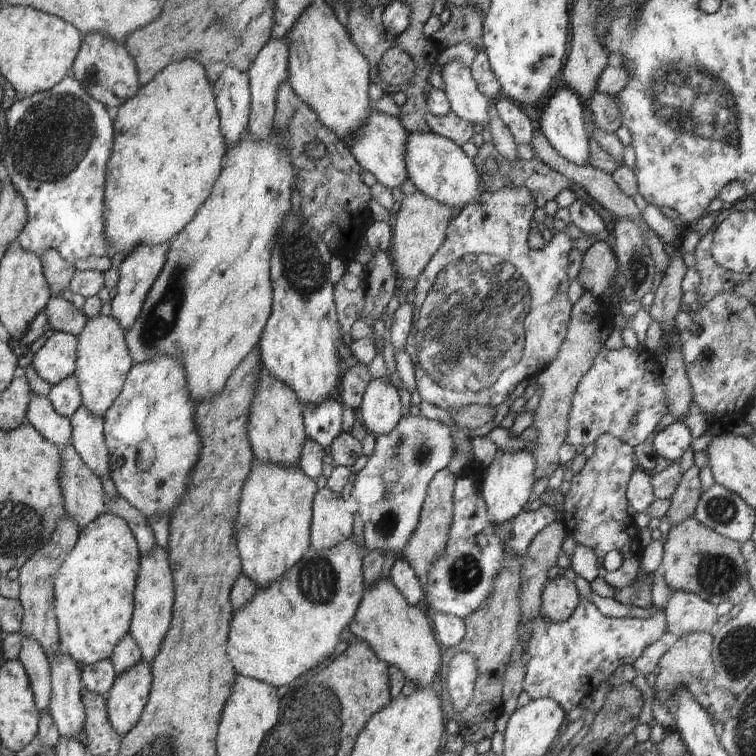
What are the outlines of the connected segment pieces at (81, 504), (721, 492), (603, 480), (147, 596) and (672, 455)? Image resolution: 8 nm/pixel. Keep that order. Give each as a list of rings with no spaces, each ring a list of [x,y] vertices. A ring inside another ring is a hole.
[[[68,443],[59,448],[59,485],[63,492],[65,512],[79,526],[80,531],[92,519],[106,513],[102,483],[76,449]]]
[[[714,483],[700,495],[693,517],[726,538],[746,542],[755,525],[755,510],[740,495]]]
[[[604,433],[602,436],[599,436],[594,446],[594,453],[590,458],[587,458],[582,470],[572,477],[570,490],[563,497],[561,522],[565,526],[567,534],[571,535],[578,545],[586,545],[594,550],[600,564],[598,567],[600,578],[604,578],[610,586],[619,591],[624,587],[629,587],[637,580],[638,574],[640,574],[641,556],[644,550],[640,541],[640,530],[634,522],[633,513],[630,511],[629,502],[627,501],[627,484],[637,467],[637,463],[634,457],[634,449],[610,433]],[[610,550],[616,550],[623,556],[619,569],[611,572],[604,569],[602,565],[604,556]]]
[[[154,545],[147,555],[139,558],[133,590],[133,615],[129,633],[139,644],[143,660],[150,664],[160,650],[160,642],[170,626],[174,602],[174,579],[166,550]]]
[[[676,420],[656,434],[652,444],[658,456],[677,462],[690,448],[694,435],[684,422]]]

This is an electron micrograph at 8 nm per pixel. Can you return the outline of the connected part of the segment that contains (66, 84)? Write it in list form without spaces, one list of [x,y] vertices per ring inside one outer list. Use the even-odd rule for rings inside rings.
[[[65,76],[50,90],[14,102],[6,114],[6,122],[6,154],[1,161],[8,170],[11,185],[25,200],[27,208],[27,221],[18,238],[20,246],[38,258],[45,250],[55,250],[71,265],[79,258],[108,256],[109,243],[103,233],[103,194],[104,171],[113,145],[113,120],[107,108],[92,98],[78,80]]]

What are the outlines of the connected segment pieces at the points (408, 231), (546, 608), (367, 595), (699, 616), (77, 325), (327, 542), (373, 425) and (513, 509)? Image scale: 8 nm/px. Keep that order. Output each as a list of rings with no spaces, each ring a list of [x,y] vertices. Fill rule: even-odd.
[[[423,192],[409,194],[397,205],[396,225],[393,233],[391,257],[396,275],[406,278],[418,278],[430,262],[433,254],[443,245],[446,229],[452,219],[452,208],[446,203],[438,202]]]
[[[570,574],[549,579],[541,594],[540,614],[555,623],[565,621],[578,606],[579,596]]]
[[[379,578],[369,587],[365,587],[349,628],[357,639],[370,645],[381,661],[396,665],[402,670],[406,679],[412,680],[419,687],[440,686],[440,642],[433,632],[432,624],[420,609],[404,598],[390,578]]]
[[[671,591],[662,610],[670,632],[668,635],[673,639],[692,632],[709,633],[718,618],[715,605],[686,591]]]
[[[51,296],[42,312],[52,329],[73,334],[75,337],[80,334],[87,321],[87,316],[82,310],[79,311],[70,301],[59,296]]]
[[[327,486],[323,489],[317,489],[313,498],[313,515],[309,528],[311,532],[311,545],[315,549],[328,549],[331,546],[336,546],[336,543],[342,542],[345,538],[353,536],[353,514],[346,509],[344,501],[340,493],[329,489]]]
[[[372,379],[358,408],[361,422],[378,435],[391,433],[403,417],[398,389],[384,379]]]
[[[498,449],[491,463],[487,467],[485,477],[480,482],[480,495],[485,500],[485,507],[489,512],[492,524],[502,524],[519,515],[527,500],[532,496],[535,482],[536,461],[533,454],[525,449],[508,452]]]

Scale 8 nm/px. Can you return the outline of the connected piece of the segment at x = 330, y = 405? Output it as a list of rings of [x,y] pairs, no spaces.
[[[330,396],[320,404],[301,405],[301,407],[307,436],[325,449],[328,448],[343,431],[342,404]]]

